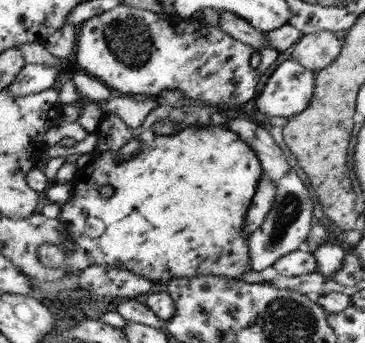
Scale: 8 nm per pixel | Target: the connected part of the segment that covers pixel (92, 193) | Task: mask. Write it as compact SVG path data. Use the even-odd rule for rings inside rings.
M159 105L146 117L145 123L130 129L120 117L112 113L103 115L94 131L98 141L91 154L91 162L78 170L71 180L74 187L72 199L62 205L59 213L59 221L64 223L72 237L74 251L66 251L62 245L42 245L38 249L40 261L46 267L62 267L65 273L82 272L90 265L108 265L162 285L170 279L200 276L238 278L251 271L248 255L250 234L244 231L244 221L263 177L262 165L247 141L224 127L228 118L222 112L211 105L179 107L177 111L172 106ZM175 118L179 129L172 135L158 135L152 129L160 119L169 121ZM134 137L140 141L138 155L128 161L120 161L118 151ZM104 185L114 189L112 197L104 197L100 193L100 187Z

